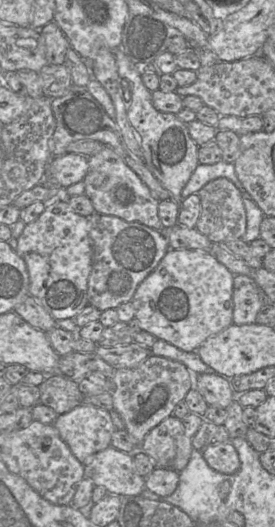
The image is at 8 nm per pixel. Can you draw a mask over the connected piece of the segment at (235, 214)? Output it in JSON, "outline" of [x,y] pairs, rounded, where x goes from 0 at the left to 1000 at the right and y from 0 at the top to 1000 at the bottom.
{"outline":[[[833,340],[756,345],[716,368],[731,402],[713,435],[775,461],[876,454],[895,440],[898,410],[884,368]]]}

